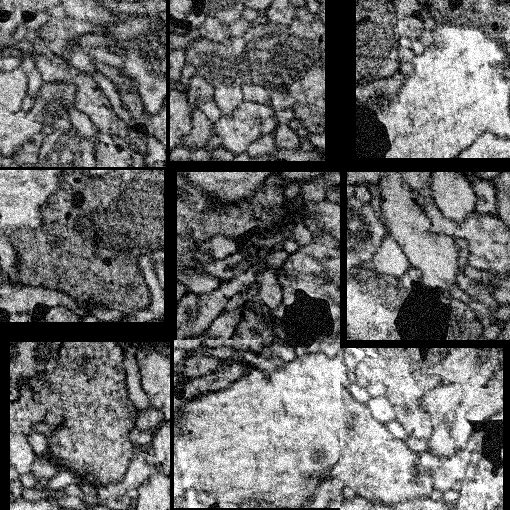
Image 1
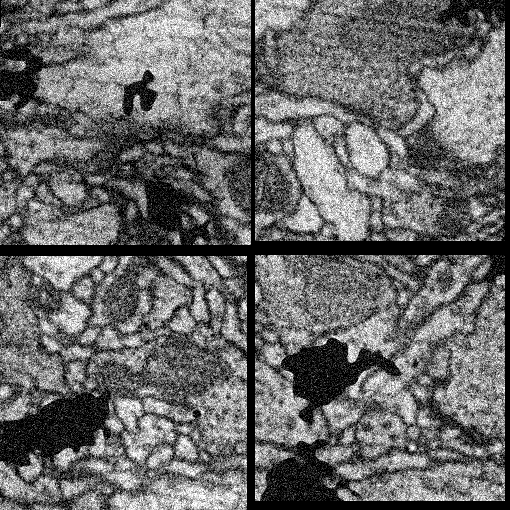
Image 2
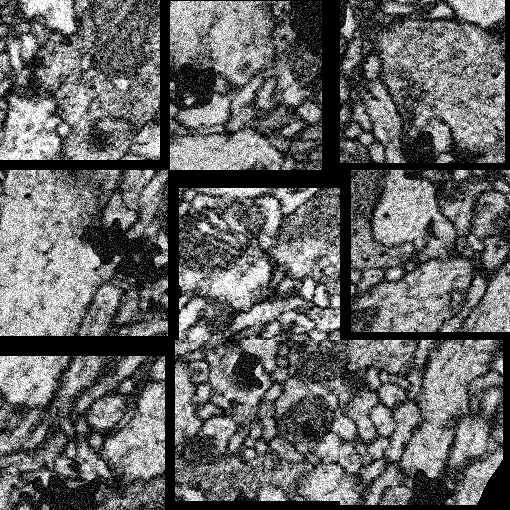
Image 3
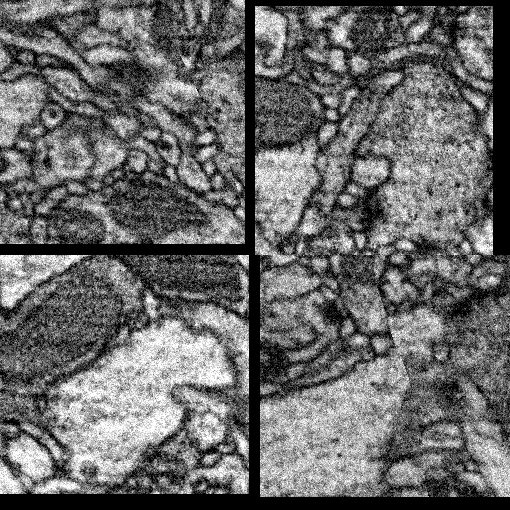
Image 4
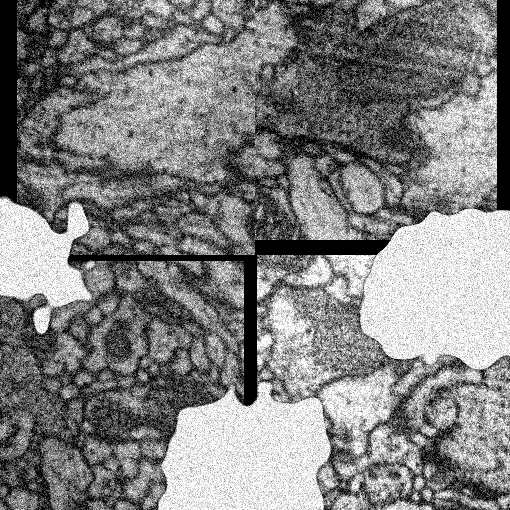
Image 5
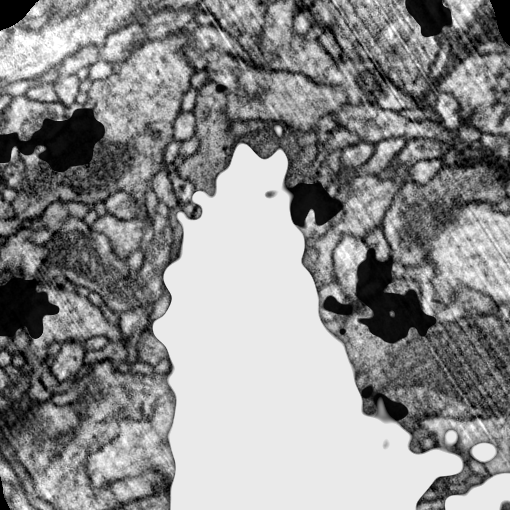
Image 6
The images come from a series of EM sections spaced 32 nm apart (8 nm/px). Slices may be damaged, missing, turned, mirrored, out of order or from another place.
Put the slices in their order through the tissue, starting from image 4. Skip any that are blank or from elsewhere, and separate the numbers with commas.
4, 3, 5, 2, 1, 6

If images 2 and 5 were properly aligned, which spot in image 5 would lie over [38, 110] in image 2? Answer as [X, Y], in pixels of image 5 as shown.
[65, 155]

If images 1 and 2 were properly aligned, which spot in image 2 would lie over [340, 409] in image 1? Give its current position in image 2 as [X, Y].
[233, 364]

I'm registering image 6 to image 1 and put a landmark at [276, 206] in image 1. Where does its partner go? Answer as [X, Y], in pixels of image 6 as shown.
[492, 182]

